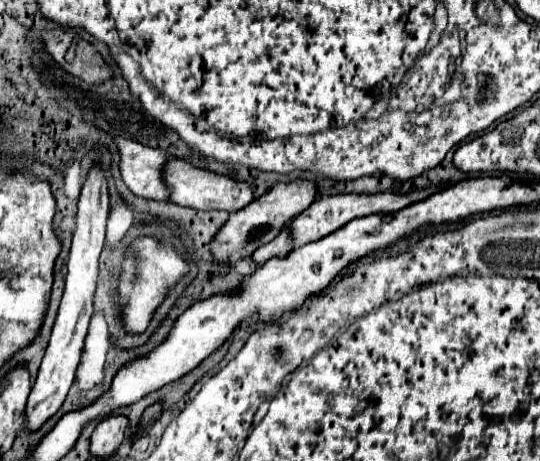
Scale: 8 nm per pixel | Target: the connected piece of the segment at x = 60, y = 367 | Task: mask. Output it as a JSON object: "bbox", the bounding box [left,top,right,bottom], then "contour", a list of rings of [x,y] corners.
{"bbox":[26,167,108,431],"contour":[[[92,167],[88,173],[88,179],[80,191],[78,197],[78,227],[72,237],[72,249],[68,255],[68,273],[66,273],[66,289],[64,297],[58,309],[58,317],[52,329],[52,337],[46,349],[46,355],[42,359],[36,385],[32,387],[32,393],[28,397],[26,407],[26,427],[36,431],[42,427],[42,423],[52,417],[60,405],[66,399],[68,389],[72,387],[76,369],[80,365],[80,355],[84,349],[84,339],[88,333],[88,323],[94,309],[94,291],[96,291],[96,279],[98,279],[98,263],[100,253],[104,247],[104,233],[106,233],[106,221],[108,221],[108,183],[104,179],[104,173],[98,167]]]}

